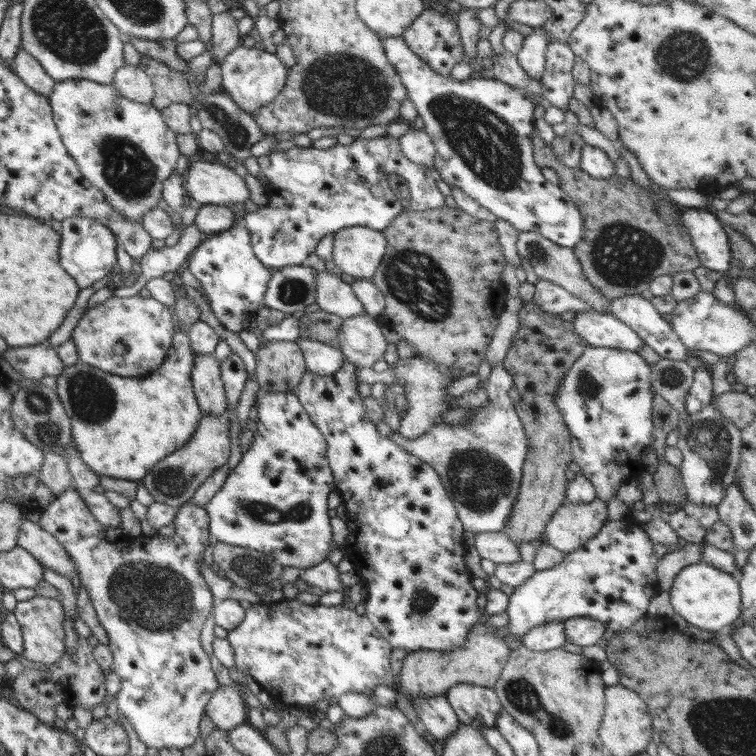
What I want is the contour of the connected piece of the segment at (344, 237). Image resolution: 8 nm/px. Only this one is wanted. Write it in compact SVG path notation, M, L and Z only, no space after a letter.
M352 226L334 234L332 262L354 278L371 280L387 251L380 231Z

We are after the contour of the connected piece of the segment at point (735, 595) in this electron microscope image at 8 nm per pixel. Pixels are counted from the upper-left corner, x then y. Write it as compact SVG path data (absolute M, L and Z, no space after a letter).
M704 561L690 564L681 569L675 576L669 590L670 604L676 615L686 622L710 632L718 632L734 623L741 614L741 590L739 582L731 574L706 564Z

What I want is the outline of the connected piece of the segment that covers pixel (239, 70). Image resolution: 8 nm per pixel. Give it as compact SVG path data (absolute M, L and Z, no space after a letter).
M242 44L226 54L221 69L224 90L248 114L261 112L262 107L270 104L284 88L288 76L288 69L275 54L258 48L245 48Z

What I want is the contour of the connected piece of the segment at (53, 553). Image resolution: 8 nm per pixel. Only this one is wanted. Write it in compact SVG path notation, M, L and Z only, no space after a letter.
M21 518L20 532L18 532L18 547L32 553L36 560L46 568L54 569L58 574L65 576L70 572L77 573L76 565L58 540L42 530L38 523Z

